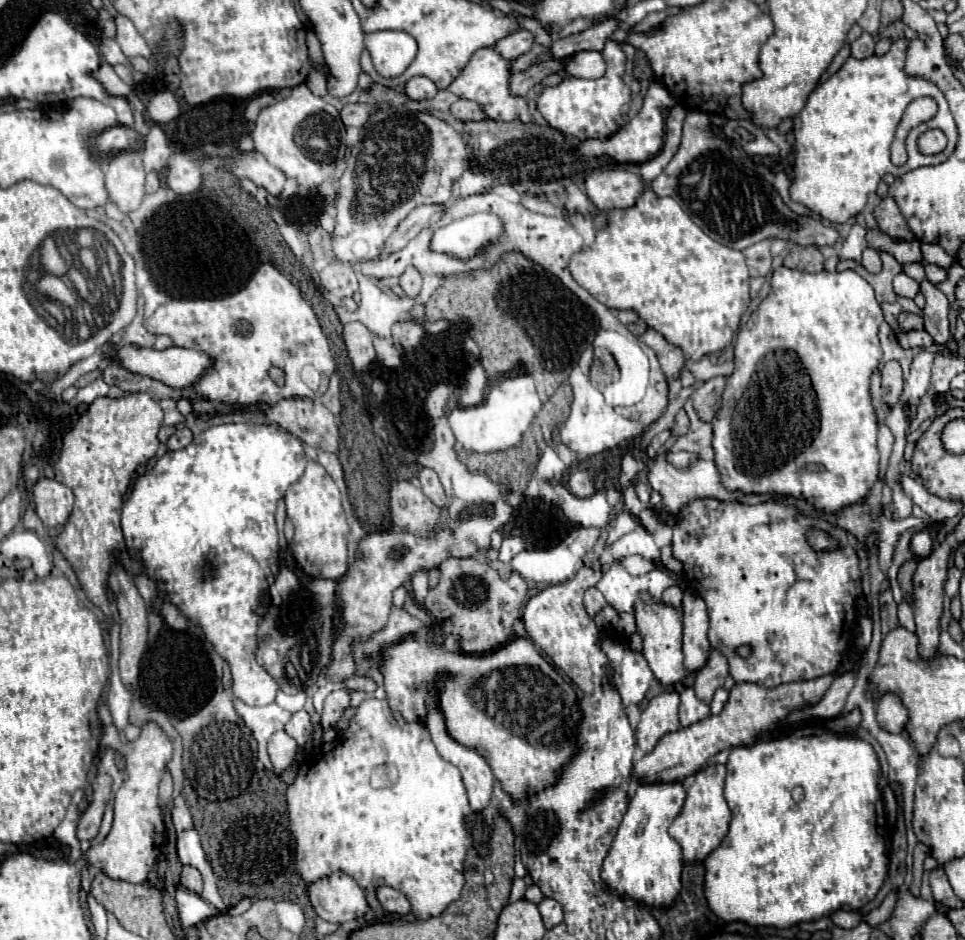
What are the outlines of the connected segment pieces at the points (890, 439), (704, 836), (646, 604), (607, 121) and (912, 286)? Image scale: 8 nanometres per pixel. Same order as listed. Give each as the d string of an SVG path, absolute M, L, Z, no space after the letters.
M880 425L880 433L878 433L878 451L880 451L880 479L884 479L886 467L888 467L888 459L892 453L892 445L894 445L894 435L886 425Z
M706 765L694 775L694 783L686 789L686 799L680 815L672 821L668 827L670 837L682 847L684 861L704 861L726 837L728 825L730 825L730 809L724 799L724 777L726 777L726 765Z
M642 593L640 599L636 601L634 615L636 615L638 633L644 641L642 653L648 661L654 677L662 685L674 685L674 683L682 681L686 671L684 671L684 665L682 665L682 617L680 617L680 613L670 605L656 603L648 593Z
M606 39L604 61L608 69L600 79L578 79L564 75L558 85L546 87L538 95L536 109L550 127L576 139L608 139L618 129L622 129L622 125L626 125L626 113L632 103L632 91L622 79L626 71L626 53L622 45L624 43L620 41Z
M898 273L896 275L896 295L914 297L918 291L920 291L918 283L914 279L910 279L906 273Z

